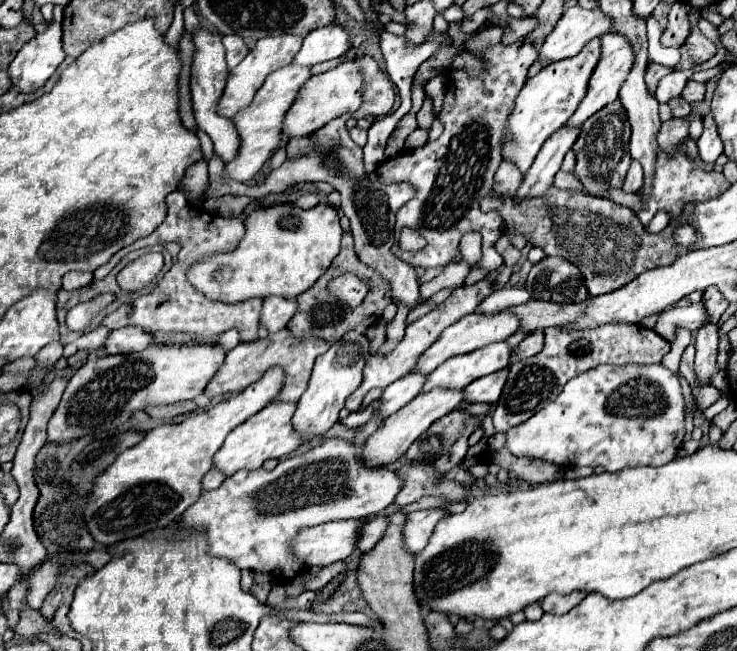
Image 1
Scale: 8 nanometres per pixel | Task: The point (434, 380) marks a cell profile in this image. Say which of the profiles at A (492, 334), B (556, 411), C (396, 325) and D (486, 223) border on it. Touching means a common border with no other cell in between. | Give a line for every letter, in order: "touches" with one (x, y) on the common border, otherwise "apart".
A: touches (465, 353)
B: apart
C: apart
D: apart

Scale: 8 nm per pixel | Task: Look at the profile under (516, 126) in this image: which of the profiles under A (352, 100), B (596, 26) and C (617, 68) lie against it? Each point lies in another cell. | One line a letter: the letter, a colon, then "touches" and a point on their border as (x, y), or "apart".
A: apart
B: touches (574, 55)
C: touches (587, 82)

